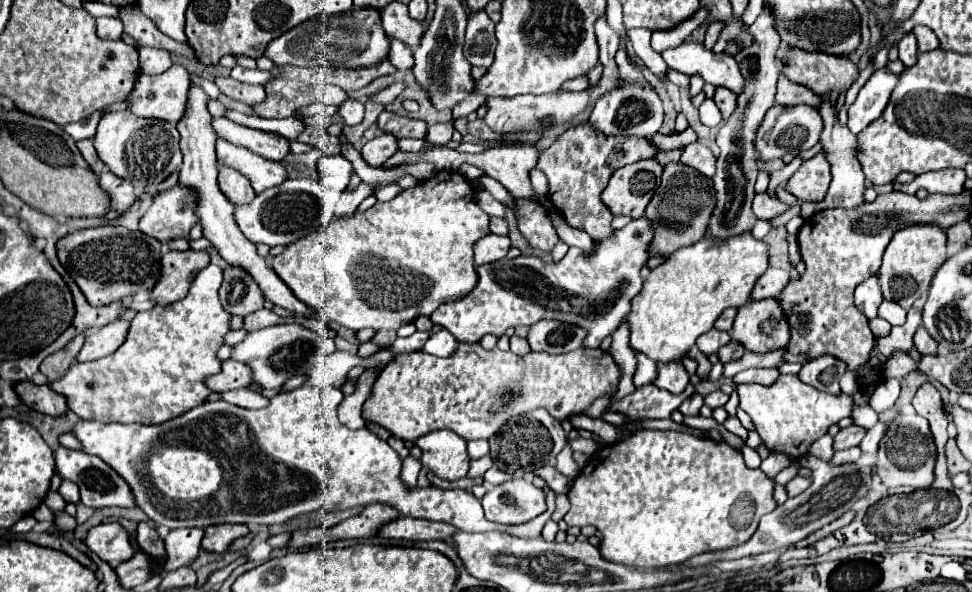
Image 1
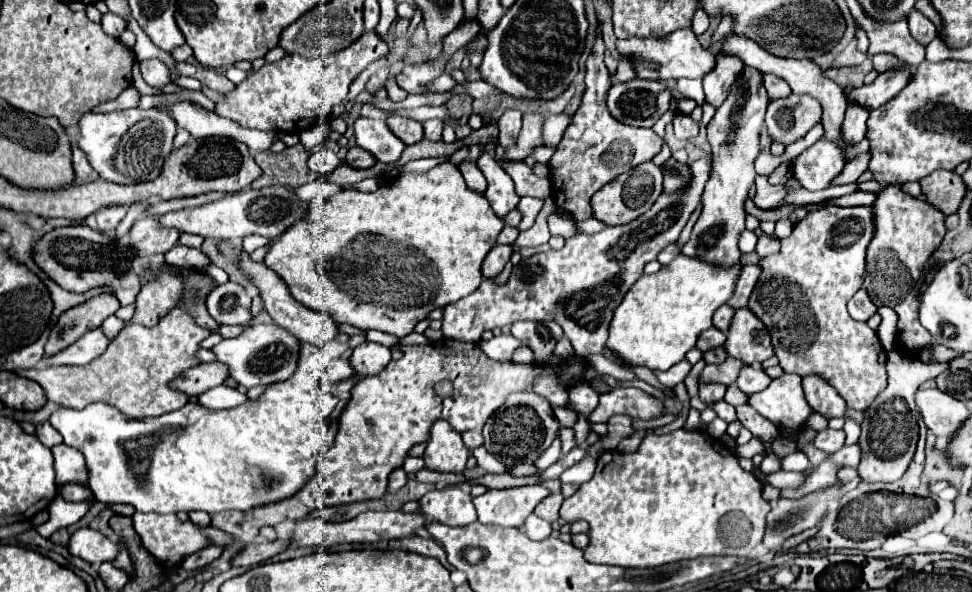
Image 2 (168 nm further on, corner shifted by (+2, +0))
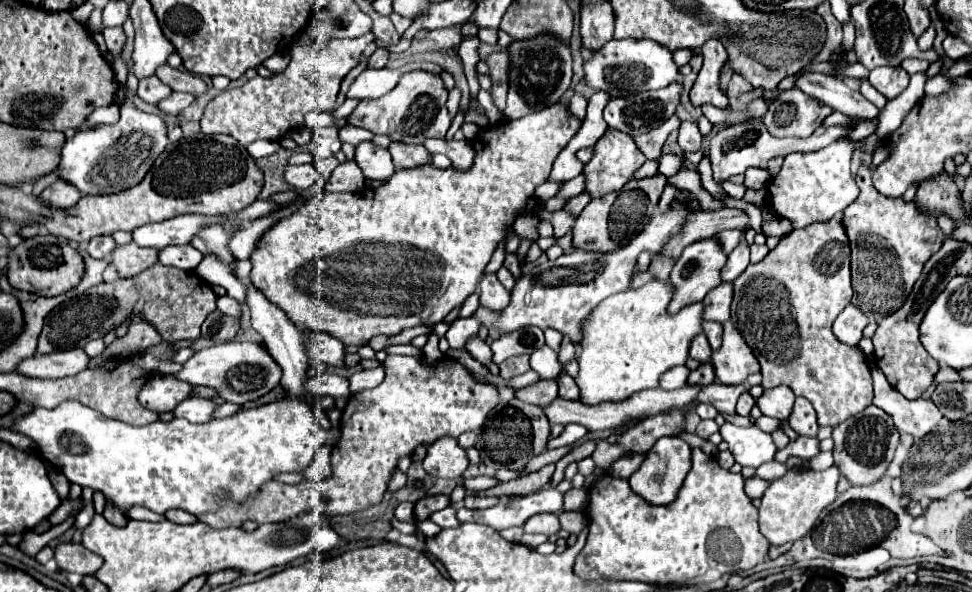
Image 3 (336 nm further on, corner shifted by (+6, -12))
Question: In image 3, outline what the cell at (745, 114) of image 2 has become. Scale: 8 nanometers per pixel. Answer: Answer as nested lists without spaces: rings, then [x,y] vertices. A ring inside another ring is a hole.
[[[717,237],[703,239],[703,241],[697,241],[693,245],[685,247],[681,259],[673,265],[673,271],[669,275],[669,283],[673,285],[673,299],[667,307],[667,311],[673,315],[675,311],[681,311],[685,305],[703,301],[703,297],[711,289],[721,285],[721,269],[725,265],[725,261],[727,261],[727,255],[721,251],[721,245],[717,243]]]

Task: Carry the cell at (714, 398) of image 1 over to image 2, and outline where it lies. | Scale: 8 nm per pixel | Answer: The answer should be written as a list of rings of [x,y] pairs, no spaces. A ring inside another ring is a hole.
[[[721,399],[721,401],[717,401],[717,403],[711,403],[709,407],[711,407],[711,409],[713,409],[721,419],[725,419],[727,423],[735,419],[735,407],[729,405],[725,399]]]

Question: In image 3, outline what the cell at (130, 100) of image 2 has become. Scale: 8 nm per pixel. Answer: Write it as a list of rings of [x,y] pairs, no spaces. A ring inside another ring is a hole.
[[[173,91],[173,93],[171,93],[171,97],[167,97],[165,101],[161,101],[161,103],[159,103],[159,109],[163,109],[165,113],[171,113],[171,115],[177,115],[177,113],[181,113],[185,107],[189,107],[195,99],[197,99],[195,95]]]

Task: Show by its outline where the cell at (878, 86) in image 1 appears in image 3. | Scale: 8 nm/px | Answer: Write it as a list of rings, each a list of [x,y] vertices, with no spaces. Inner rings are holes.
[[[839,141],[813,153],[787,155],[779,175],[775,175],[767,185],[769,207],[775,211],[775,215],[789,219],[793,229],[805,229],[811,223],[833,219],[859,195],[859,187],[849,169],[851,153],[853,143]]]

